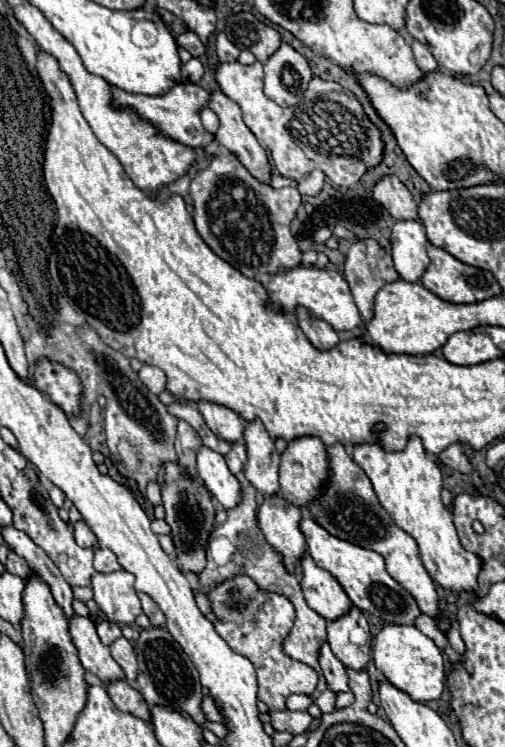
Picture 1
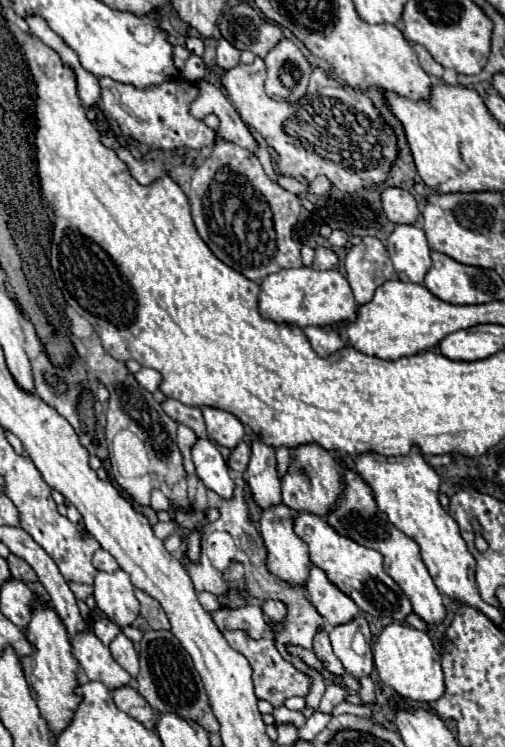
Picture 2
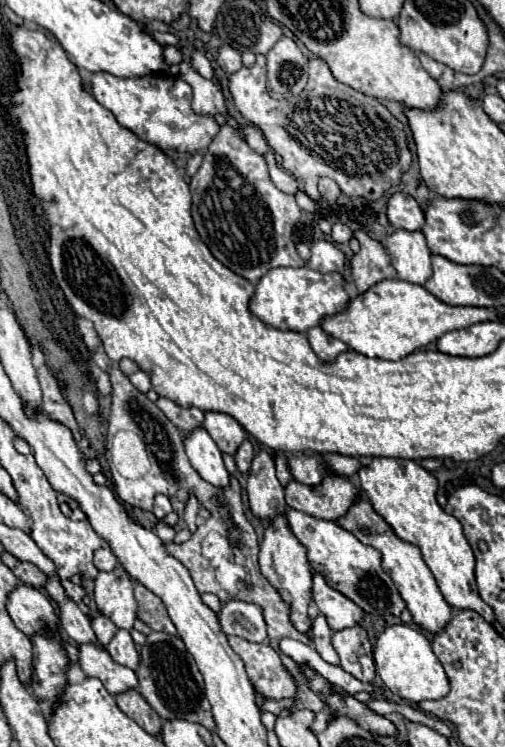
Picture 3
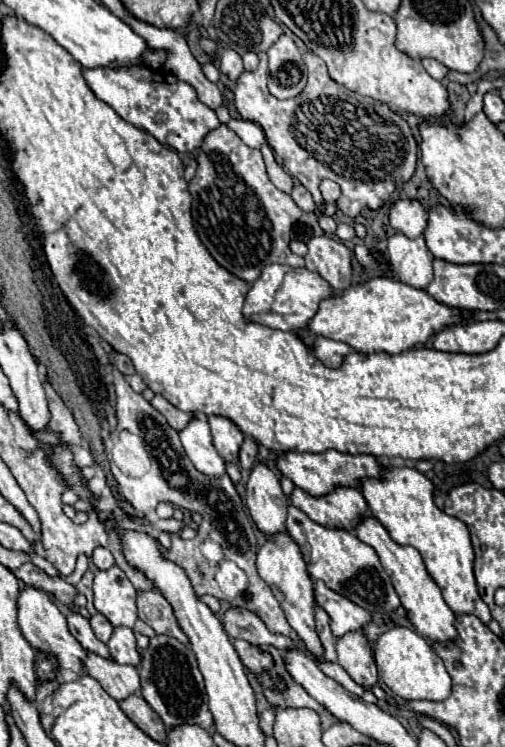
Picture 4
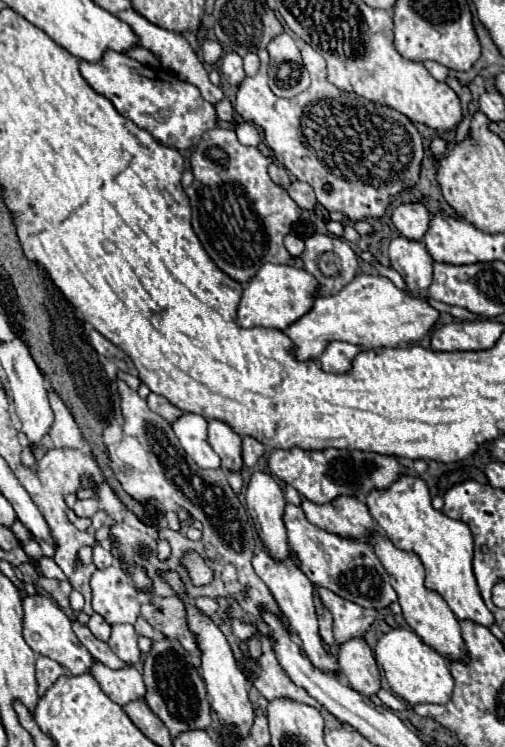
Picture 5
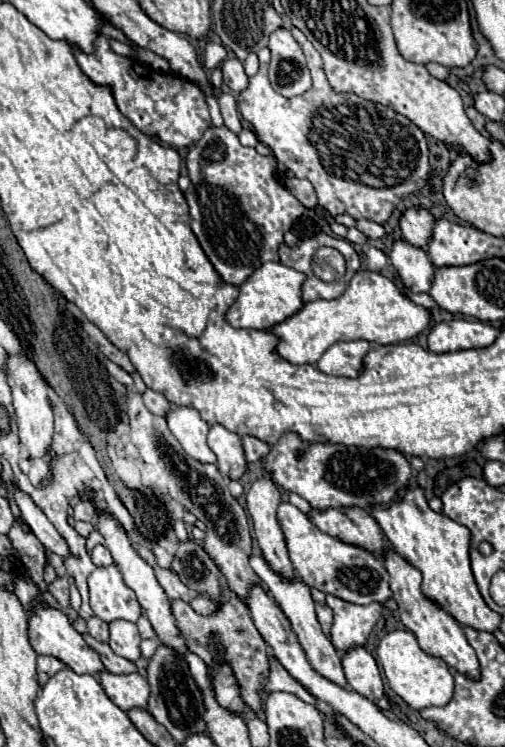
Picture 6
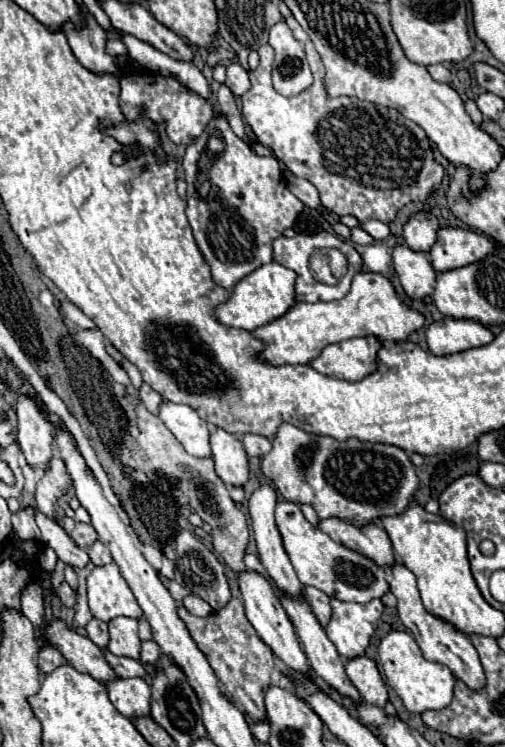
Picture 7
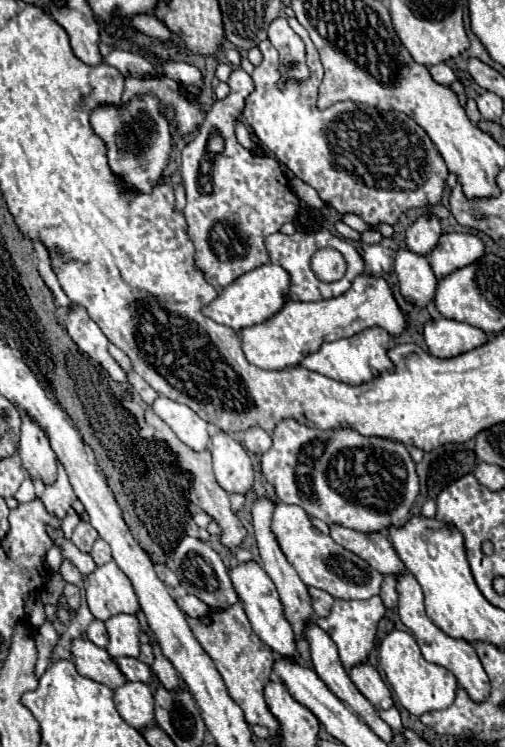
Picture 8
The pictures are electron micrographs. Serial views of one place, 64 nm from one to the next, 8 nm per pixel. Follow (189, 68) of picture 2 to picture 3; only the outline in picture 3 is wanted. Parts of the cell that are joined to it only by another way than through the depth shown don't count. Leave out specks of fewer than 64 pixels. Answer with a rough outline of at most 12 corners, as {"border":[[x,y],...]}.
{"border":[[202,52],[190,56],[198,74],[214,80],[214,68]]}

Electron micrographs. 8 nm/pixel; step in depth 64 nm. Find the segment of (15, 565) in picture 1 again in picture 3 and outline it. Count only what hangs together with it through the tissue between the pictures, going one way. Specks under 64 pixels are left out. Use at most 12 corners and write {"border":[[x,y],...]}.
{"border":[[20,562],[14,576],[34,588],[44,588],[46,574],[30,562]]}

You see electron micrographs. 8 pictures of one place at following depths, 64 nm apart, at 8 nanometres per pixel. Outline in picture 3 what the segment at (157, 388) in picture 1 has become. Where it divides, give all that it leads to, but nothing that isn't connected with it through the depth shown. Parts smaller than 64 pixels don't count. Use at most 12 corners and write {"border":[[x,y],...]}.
{"border":[[142,370],[134,372],[130,382],[140,392],[152,388],[150,374]]}

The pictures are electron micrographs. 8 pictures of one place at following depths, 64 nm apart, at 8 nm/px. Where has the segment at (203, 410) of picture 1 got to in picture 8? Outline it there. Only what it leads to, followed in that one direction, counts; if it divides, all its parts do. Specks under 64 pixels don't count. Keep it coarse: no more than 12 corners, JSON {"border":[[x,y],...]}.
{"border":[[226,432],[212,436],[216,482],[228,494],[248,494],[252,462]]}

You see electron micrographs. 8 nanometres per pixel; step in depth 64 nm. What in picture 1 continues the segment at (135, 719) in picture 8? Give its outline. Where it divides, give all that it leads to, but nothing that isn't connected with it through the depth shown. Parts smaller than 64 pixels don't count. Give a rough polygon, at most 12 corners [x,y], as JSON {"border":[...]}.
{"border":[[74,616],[70,636],[86,672],[104,686],[124,680],[90,618]]}

